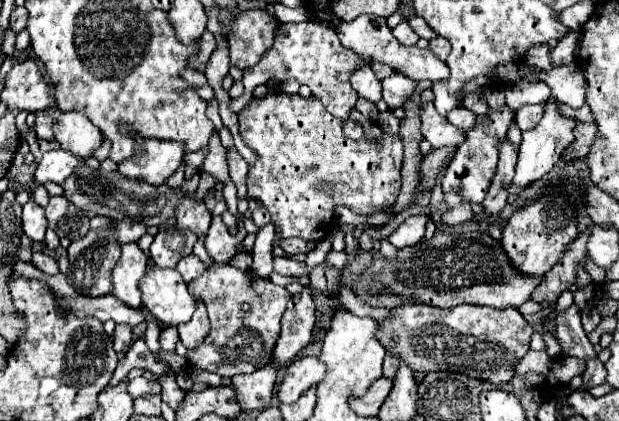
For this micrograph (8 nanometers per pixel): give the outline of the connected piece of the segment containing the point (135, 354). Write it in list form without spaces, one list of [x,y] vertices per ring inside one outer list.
[[[140,337],[138,341],[134,341],[134,343],[132,343],[132,347],[126,351],[126,357],[118,363],[118,367],[116,367],[116,371],[114,371],[112,381],[108,383],[108,387],[118,385],[118,383],[126,377],[126,373],[128,373],[130,369],[134,369],[134,367],[148,369],[148,371],[152,371],[156,377],[160,377],[160,375],[164,373],[176,376],[176,373],[168,365],[160,363],[160,361],[156,361],[156,359],[154,359],[152,351],[146,347],[144,339]]]

